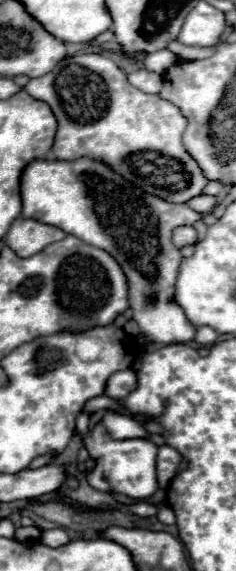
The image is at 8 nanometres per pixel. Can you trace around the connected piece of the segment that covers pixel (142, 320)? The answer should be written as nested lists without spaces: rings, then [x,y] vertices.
[[[48,159],[32,161],[22,173],[22,203],[26,203],[22,205],[22,217],[60,227],[64,233],[70,233],[82,239],[84,243],[108,251],[120,263],[128,279],[128,301],[132,309],[132,319],[140,327],[140,335],[136,337],[140,345],[144,345],[146,341],[170,345],[170,343],[188,343],[194,339],[196,327],[188,321],[182,307],[174,301],[176,275],[182,255],[180,249],[174,247],[172,243],[172,231],[180,225],[194,225],[198,219],[202,219],[200,213],[192,211],[186,203],[174,205],[144,193],[138,187],[132,187],[132,183],[124,183],[120,175],[108,171],[104,163],[96,163],[94,159],[76,159],[72,163],[48,161]]]

